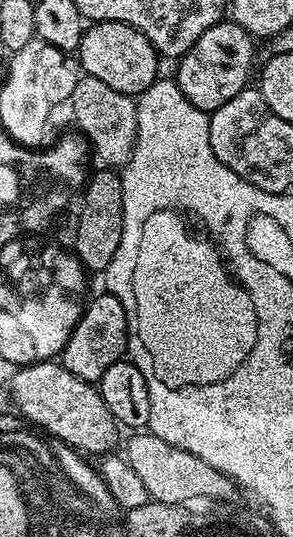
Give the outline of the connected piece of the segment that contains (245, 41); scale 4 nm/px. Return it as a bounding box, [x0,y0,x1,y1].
[176,21,256,113]

